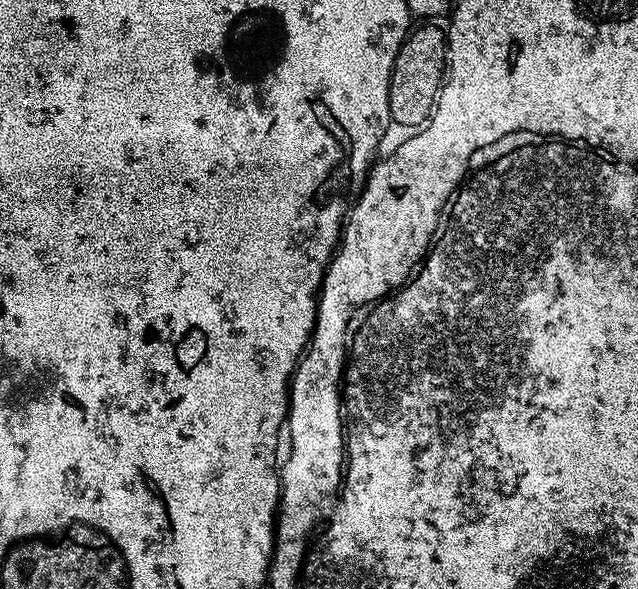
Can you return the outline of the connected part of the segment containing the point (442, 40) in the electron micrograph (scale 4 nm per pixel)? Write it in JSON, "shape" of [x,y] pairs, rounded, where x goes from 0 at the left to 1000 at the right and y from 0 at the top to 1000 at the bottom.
{"shape":[[[665,37],[641,54],[613,115],[611,146],[608,148],[608,195],[621,216],[663,216],[688,168],[690,149],[701,124],[701,56],[697,49]]]}

